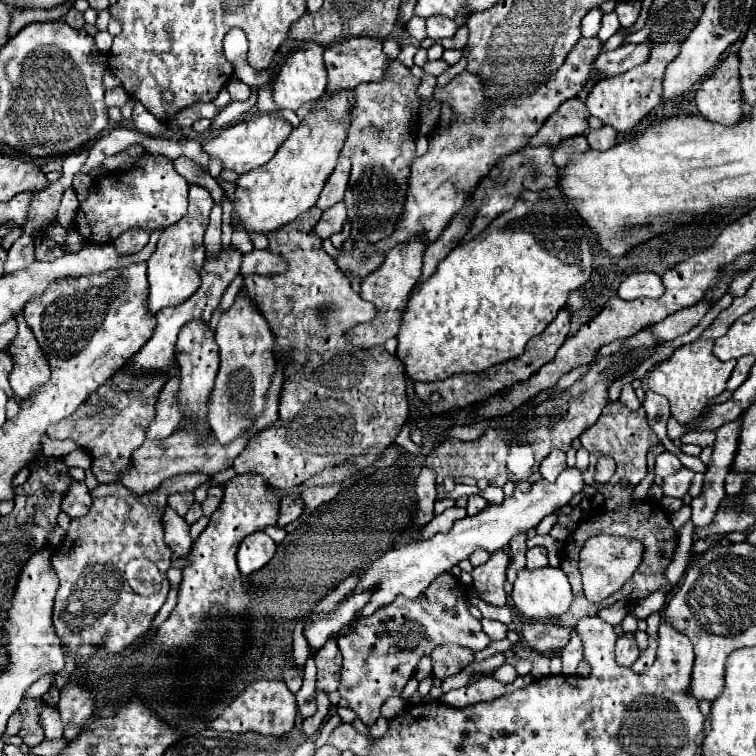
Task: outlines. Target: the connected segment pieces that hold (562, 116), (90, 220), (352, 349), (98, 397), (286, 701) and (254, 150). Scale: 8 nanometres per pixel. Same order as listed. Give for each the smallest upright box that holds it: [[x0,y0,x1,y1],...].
[[530,98,588,148],[72,154,188,244],[234,206,410,490],[48,372,168,482],[210,680,298,737],[202,114,292,174]]

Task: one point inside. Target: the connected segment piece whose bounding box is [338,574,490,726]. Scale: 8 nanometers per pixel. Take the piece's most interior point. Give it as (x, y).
(380, 657)

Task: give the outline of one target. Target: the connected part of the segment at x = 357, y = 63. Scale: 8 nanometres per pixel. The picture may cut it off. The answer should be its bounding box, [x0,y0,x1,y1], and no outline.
[324,38,390,92]

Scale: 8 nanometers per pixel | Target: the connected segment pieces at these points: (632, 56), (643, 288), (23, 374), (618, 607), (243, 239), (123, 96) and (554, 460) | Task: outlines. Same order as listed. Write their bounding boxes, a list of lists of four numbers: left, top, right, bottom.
[[594,38,652,78],[618,272,664,300],[6,312,50,398],[598,604,628,626],[232,230,254,254],[105,86,129,107],[540,450,566,482]]

